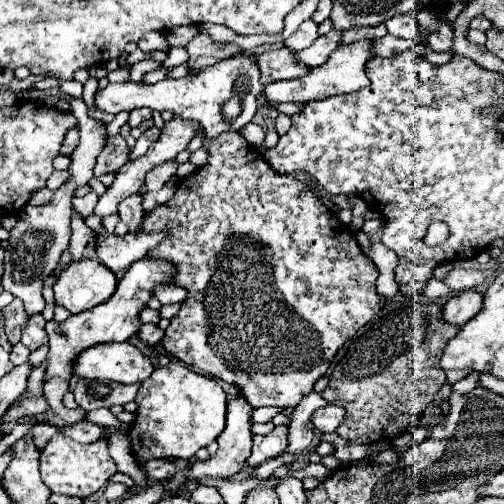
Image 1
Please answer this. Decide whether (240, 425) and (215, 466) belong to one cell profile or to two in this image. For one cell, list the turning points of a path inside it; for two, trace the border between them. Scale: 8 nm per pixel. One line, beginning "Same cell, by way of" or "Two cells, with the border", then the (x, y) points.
Same cell, by way of (227, 447)

